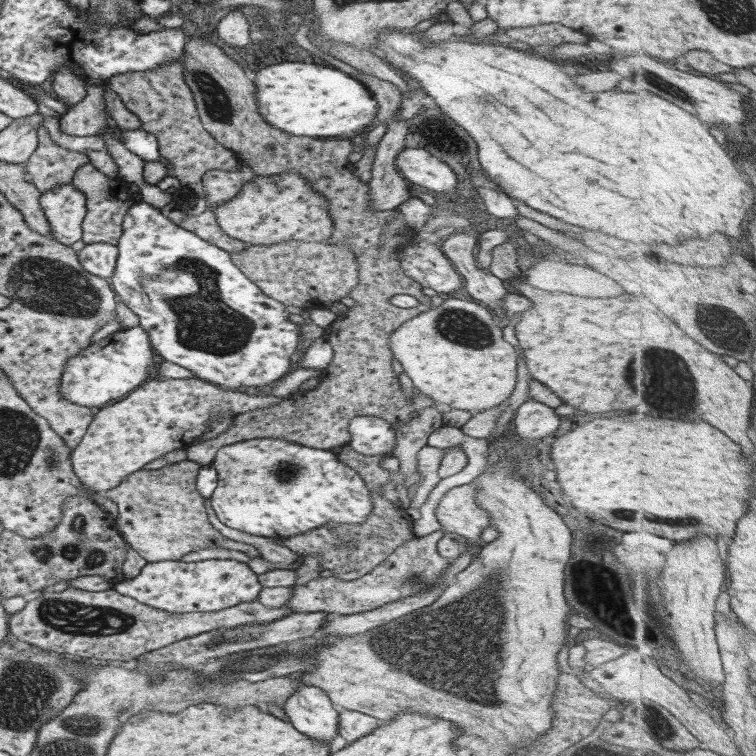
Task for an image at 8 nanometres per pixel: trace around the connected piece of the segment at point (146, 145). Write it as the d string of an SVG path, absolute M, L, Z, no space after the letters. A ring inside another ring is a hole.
M111 125L108 131L114 134L120 143L139 157L141 161L159 160L159 148L154 134L145 132L140 128L121 131L115 125Z

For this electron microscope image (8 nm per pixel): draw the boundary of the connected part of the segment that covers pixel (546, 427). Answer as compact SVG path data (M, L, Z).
M528 399L514 412L515 432L534 445L540 438L545 438L559 426L559 416L553 409L542 402Z

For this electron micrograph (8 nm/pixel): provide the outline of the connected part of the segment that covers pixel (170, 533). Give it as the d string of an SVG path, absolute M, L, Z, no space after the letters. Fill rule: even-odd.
M186 458L159 469L159 482L163 484L161 486L163 498L173 502L171 508L175 508L173 510L173 526L171 526L171 510L163 512L163 510L157 510L157 504L143 504L143 512L141 512L141 469L128 474L115 488L104 492L105 498L115 503L116 529L127 544L147 563L180 561L183 555L205 548L226 548L251 557L258 556L255 547L228 540L212 528L212 524L207 520L204 499L195 488L199 467L200 465L196 462ZM135 494L137 494L137 510L135 510ZM131 510L135 510L135 512L131 514ZM147 528L151 530L151 534L147 532Z

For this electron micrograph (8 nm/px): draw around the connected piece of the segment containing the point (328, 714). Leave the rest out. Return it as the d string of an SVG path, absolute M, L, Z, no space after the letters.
M301 686L284 702L289 722L308 738L329 742L338 734L338 710L329 697L315 686Z

